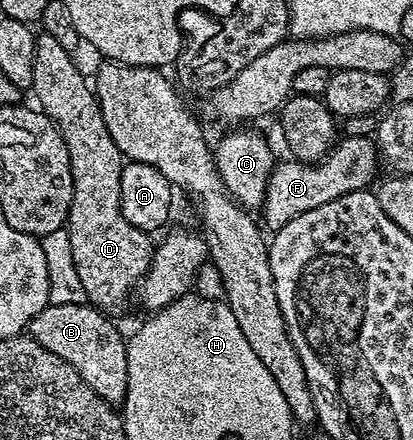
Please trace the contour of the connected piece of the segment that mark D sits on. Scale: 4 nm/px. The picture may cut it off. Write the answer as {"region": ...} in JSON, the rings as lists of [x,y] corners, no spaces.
{"region":[[[41,32],[36,38],[34,47],[34,79],[30,90],[31,96],[36,96],[35,104],[56,122],[58,131],[66,143],[66,151],[70,155],[70,171],[72,172],[72,202],[68,212],[66,228],[70,237],[73,252],[74,267],[82,279],[87,300],[101,311],[116,309],[128,296],[133,296],[134,290],[148,274],[152,262],[154,241],[149,234],[138,227],[126,223],[120,213],[120,184],[122,171],[126,164],[124,154],[118,151],[114,139],[110,139],[110,131],[106,131],[106,119],[102,119],[100,104],[96,98],[93,86],[84,78],[82,70],[76,66],[73,54],[54,35]]]}

